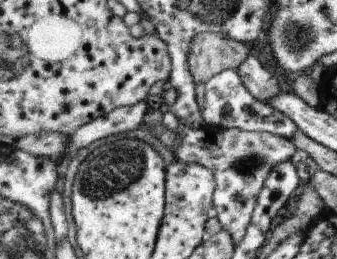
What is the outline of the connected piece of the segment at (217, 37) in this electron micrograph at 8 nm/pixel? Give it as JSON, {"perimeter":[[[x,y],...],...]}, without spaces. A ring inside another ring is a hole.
{"perimeter":[[[208,32],[201,33],[199,35],[199,40],[193,40],[193,52],[195,54],[203,54],[205,52],[209,57],[211,64],[189,64],[191,66],[191,72],[193,72],[193,79],[196,84],[205,84],[217,76],[221,72],[228,69],[239,69],[239,66],[247,60],[249,55],[249,46],[247,44],[234,40],[230,38],[227,34],[218,32]]]}

